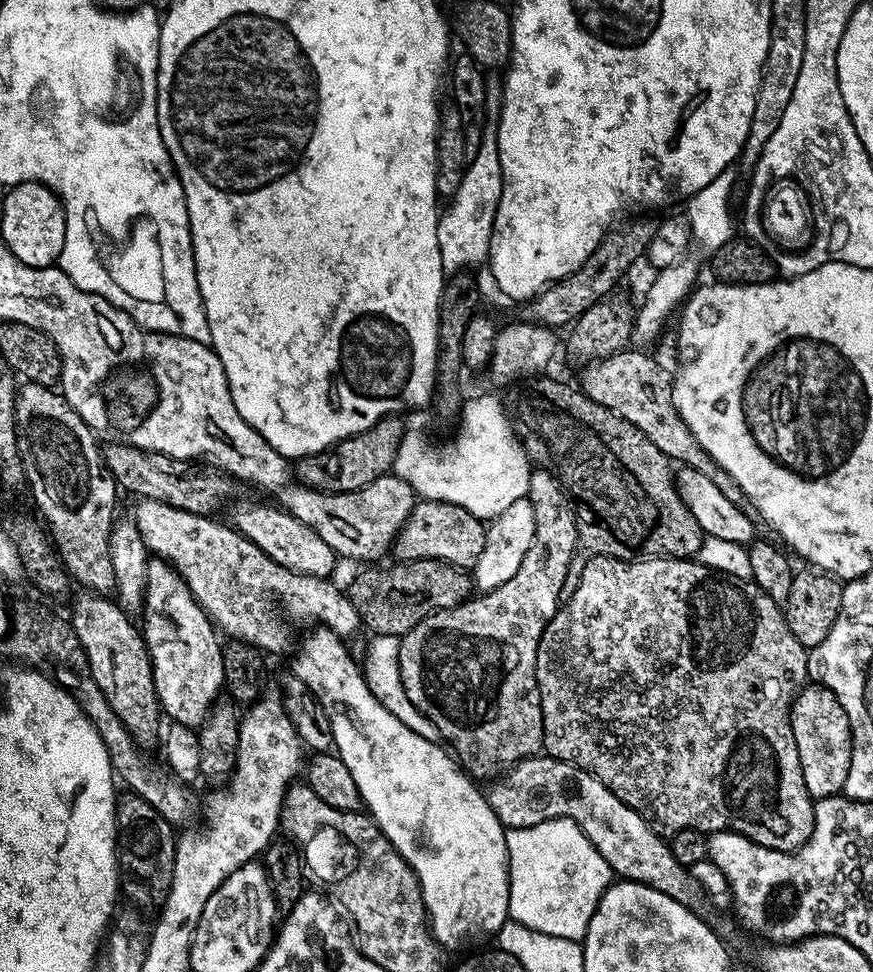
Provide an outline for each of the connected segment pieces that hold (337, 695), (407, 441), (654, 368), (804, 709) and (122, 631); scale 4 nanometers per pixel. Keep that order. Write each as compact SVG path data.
M323 626L317 627L317 632L312 632L304 641L301 639L298 644L296 656L296 667L294 673L298 679L306 684L309 692L314 696L329 718L330 732L332 734L333 749L336 755L351 772L355 785L360 792L361 803L369 812L379 828L387 836L387 840L395 847L396 852L402 854L403 860L412 867L415 876L419 879L419 886L423 892L424 908L428 912L429 927L432 929L432 935L441 944L441 947L447 951L460 950L474 944L484 941L488 936L495 937L497 932L507 921L509 921L509 878L508 878L508 851L506 850L505 834L507 829L494 814L493 808L489 805L487 795L478 790L479 785L464 772L463 767L455 760L455 757L449 754L441 747L441 743L432 742L424 736L414 732L411 728L400 722L386 708L380 704L378 698L371 693L370 686L364 680L364 674L361 667L352 661L352 656L348 653L348 648L343 639L336 633Z
M476 396L473 400L465 399L463 401L462 407L458 413L458 421L460 420L460 429L456 432L456 437L453 438L452 444L448 444L443 448L440 444L431 444L426 437L420 432L409 431L405 435L402 446L398 446L398 454L394 458L392 463L392 472L398 478L402 478L413 488L416 492L417 497L423 498L425 500L441 500L442 502L450 502L454 506L462 506L470 514L477 516L481 522L491 522L496 519L504 510L509 509L514 502L528 495L528 483L532 477L534 468L528 459L526 450L521 446L520 439L516 436L516 431L512 429L512 421L510 419L509 409L496 396Z
M625 350L616 352L605 360L589 363L585 367L588 369L580 376L579 391L598 402L598 406L606 406L606 410L626 418L626 422L642 430L642 434L646 434L646 438L650 438L650 442L654 442L654 446L658 446L658 450L662 450L662 454L669 461L681 460L681 465L706 474L706 478L710 478L710 482L714 482L714 486L718 486L718 490L722 490L722 494L726 494L726 498L730 498L734 506L747 509L748 499L744 497L744 492L734 482L734 478L730 478L726 470L722 470L712 461L710 454L702 450L694 434L690 434L686 422L682 422L672 401L673 373L669 369L667 372L654 357L647 354L644 350Z
M809 683L797 691L792 701L792 733L798 746L802 778L813 801L839 796L845 791L846 774L852 757L852 731L846 710L829 688Z
M87 590L79 594L81 596L72 604L70 625L74 639L81 643L89 659L94 684L106 696L111 709L137 744L149 746L155 740L157 743L162 732L162 709L154 690L152 659L148 656L141 629L132 625L133 617L124 612L115 599Z

